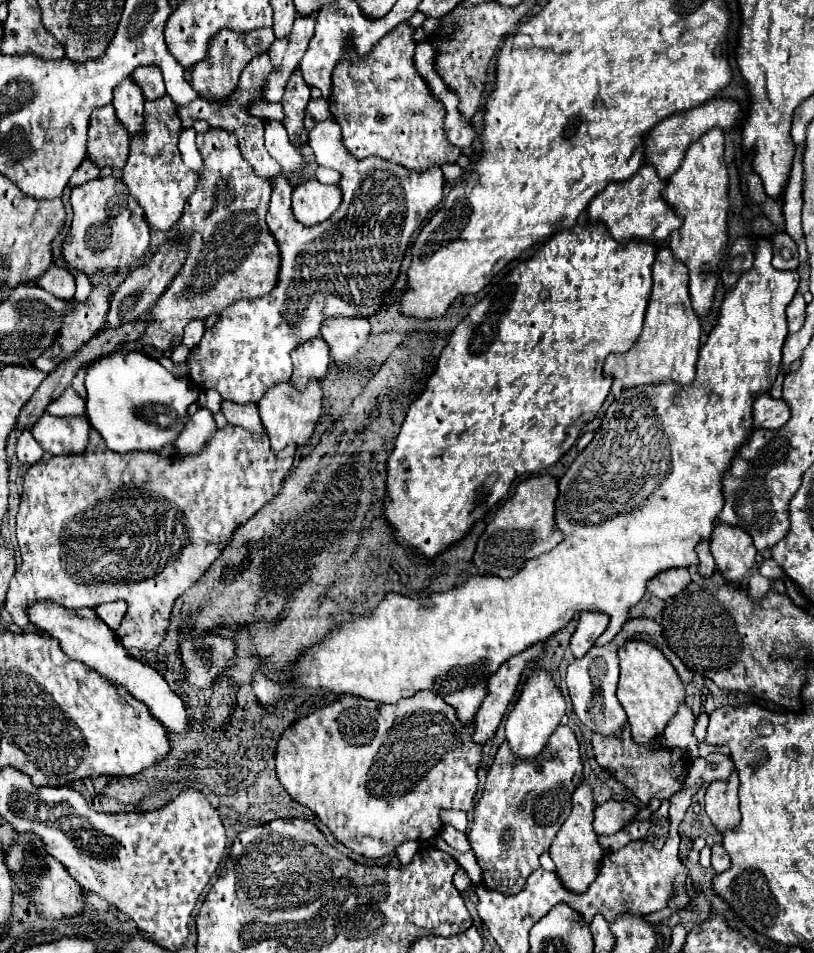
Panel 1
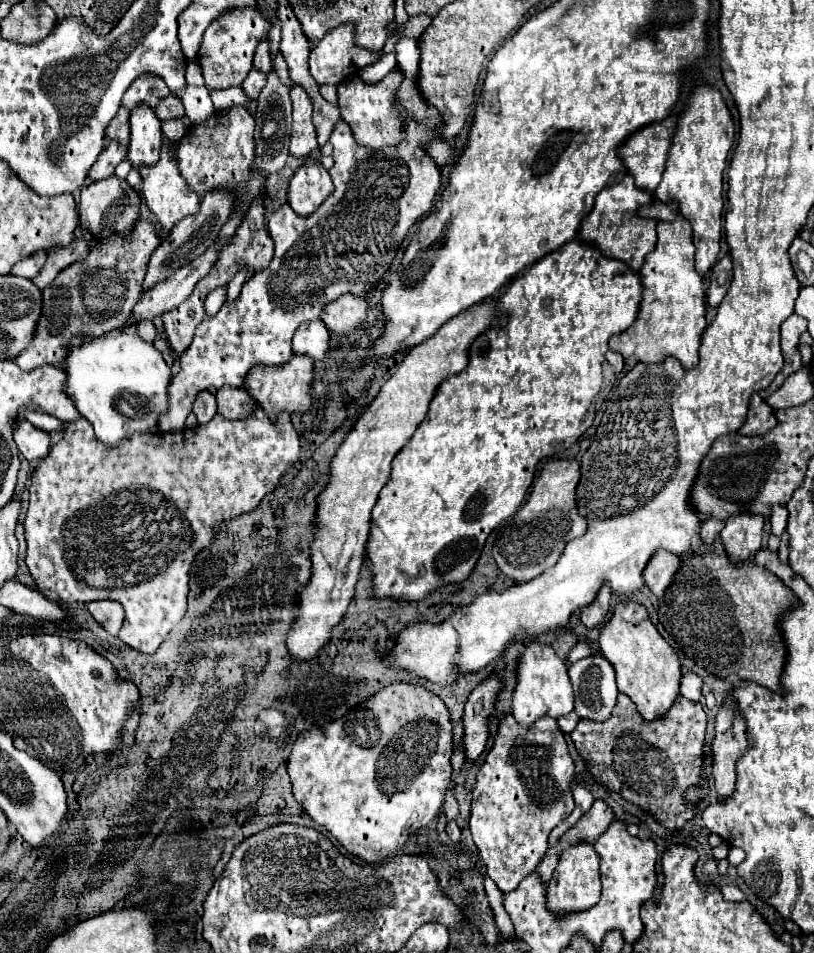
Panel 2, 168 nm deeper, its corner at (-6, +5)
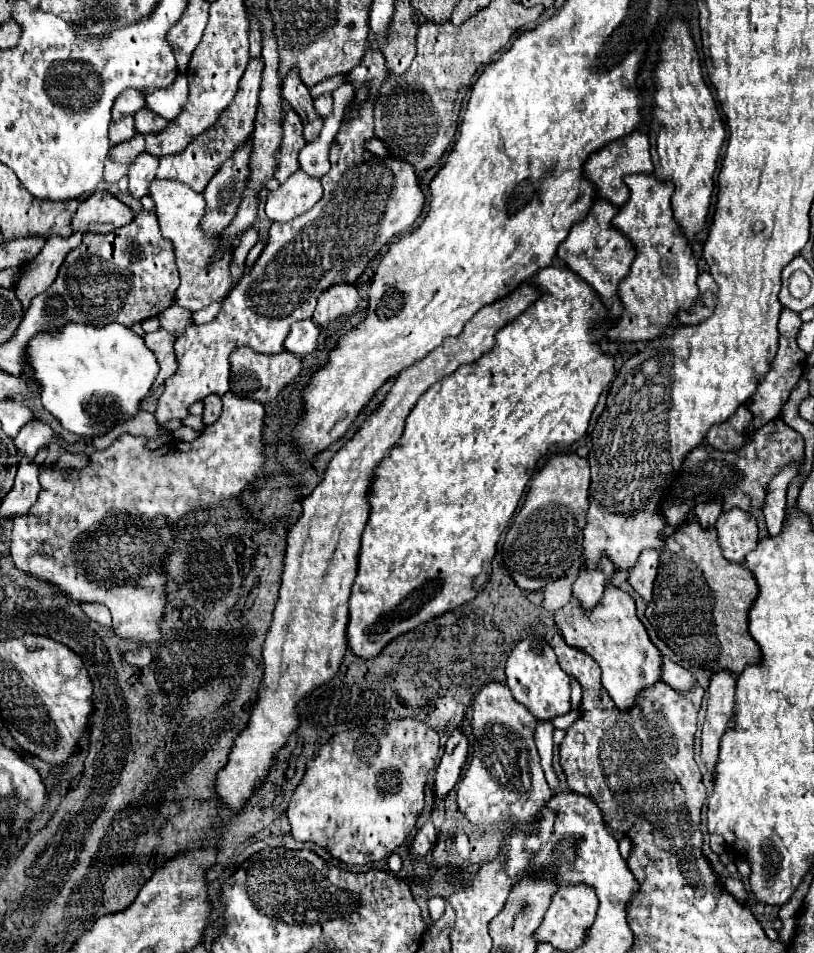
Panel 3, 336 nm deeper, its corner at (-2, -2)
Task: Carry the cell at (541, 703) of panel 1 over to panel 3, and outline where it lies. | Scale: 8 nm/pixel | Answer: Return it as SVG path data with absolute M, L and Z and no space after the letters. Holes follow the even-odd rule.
M528 635L524 641L520 641L508 661L506 661L506 685L512 691L514 699L538 719L538 721L552 721L554 717L570 711L570 685L568 675L560 669L558 659L552 651L552 647L536 635Z

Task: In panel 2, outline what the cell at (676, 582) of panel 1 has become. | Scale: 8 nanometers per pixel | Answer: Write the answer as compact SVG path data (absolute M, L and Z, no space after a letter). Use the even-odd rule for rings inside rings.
M656 550L646 564L644 570L644 584L650 588L654 596L662 596L666 586L670 584L670 578L674 578L674 570L678 570L680 556L670 554L668 550Z

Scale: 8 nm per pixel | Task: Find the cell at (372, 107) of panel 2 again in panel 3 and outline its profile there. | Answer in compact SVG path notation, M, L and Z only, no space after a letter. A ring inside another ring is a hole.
M330 93L316 97L316 99L314 99L314 109L318 111L318 115L328 117L328 115L332 113L332 97L330 97Z

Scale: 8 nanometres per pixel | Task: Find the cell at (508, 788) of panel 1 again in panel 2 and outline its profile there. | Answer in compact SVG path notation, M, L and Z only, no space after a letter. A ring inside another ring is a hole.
M512 712L502 714L492 750L488 752L484 764L476 774L470 810L470 832L474 844L478 846L478 858L500 892L508 894L518 888L518 884L534 870L534 866L538 866L542 854L548 850L550 832L572 814L574 810L574 798L570 790L572 780L574 762L568 754L564 734L558 730L554 718L544 716L538 718L530 728L524 728L520 722L516 722Z

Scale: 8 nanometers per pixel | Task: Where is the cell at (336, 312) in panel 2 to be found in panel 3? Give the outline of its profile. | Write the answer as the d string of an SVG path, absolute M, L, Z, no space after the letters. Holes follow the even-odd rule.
M332 285L328 291L324 291L318 297L316 311L312 315L312 321L316 325L326 325L338 317L354 313L358 307L358 291L354 285Z

